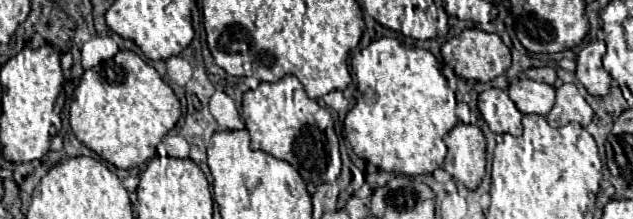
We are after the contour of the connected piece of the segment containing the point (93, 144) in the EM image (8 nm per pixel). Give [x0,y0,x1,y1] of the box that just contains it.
[69,50,181,168]

